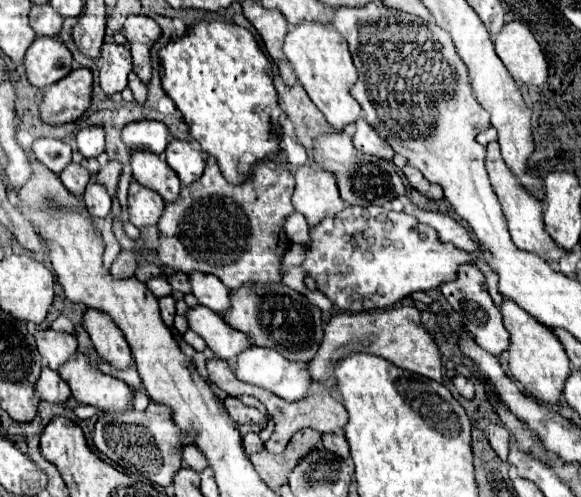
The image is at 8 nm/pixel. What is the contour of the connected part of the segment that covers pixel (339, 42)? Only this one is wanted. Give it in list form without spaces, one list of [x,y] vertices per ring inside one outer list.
[[[300,22],[290,26],[284,40],[284,54],[294,68],[298,82],[304,86],[318,110],[326,116],[328,124],[332,124],[336,130],[342,130],[360,116],[360,104],[350,94],[350,88],[358,80],[358,72],[352,64],[348,42],[330,22]]]

